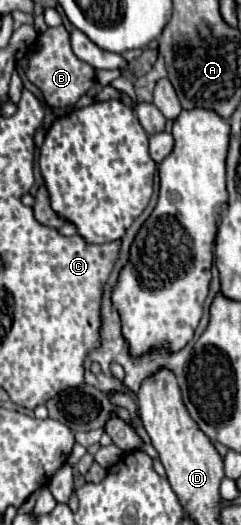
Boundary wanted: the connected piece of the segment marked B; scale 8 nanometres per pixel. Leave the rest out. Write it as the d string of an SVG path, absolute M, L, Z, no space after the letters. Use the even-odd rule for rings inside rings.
M57 26L57 28L47 28L47 32L43 32L39 36L37 46L29 58L27 78L43 92L43 96L51 108L65 108L65 106L77 102L93 86L95 68L81 62L73 54L71 42L69 42L69 32L65 30L65 26Z

